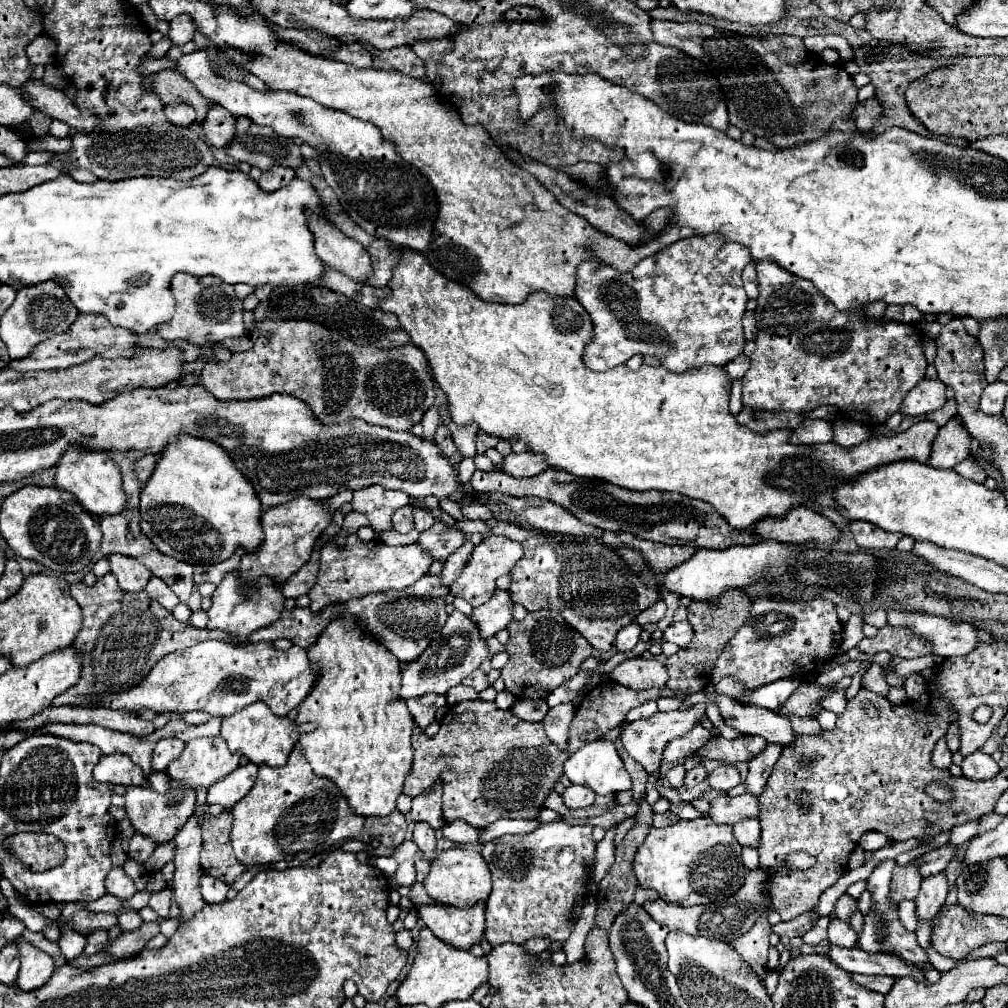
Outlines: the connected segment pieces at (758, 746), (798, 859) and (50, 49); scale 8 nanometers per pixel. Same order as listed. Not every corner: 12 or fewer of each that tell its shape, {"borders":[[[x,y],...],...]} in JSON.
{"borders":[[[711,737],[697,755],[723,763],[749,761],[767,741]],[[807,853],[789,855],[787,863],[793,869],[809,869],[815,859]],[[39,35],[27,47],[31,65],[51,63],[57,45]]]}

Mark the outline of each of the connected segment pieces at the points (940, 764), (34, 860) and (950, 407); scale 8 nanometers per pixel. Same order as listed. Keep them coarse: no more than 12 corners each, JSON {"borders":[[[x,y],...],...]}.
{"borders":[[[939,739],[931,765],[937,769],[949,769],[951,751],[945,739]],[[19,833],[11,847],[31,871],[65,861],[65,845],[49,833]],[[949,399],[939,411],[929,419],[937,425],[945,425],[955,411],[955,401]]]}

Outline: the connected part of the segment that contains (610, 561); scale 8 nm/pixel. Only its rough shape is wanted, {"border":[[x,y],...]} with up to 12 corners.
{"border":[[467,519],[523,545],[513,603],[561,611],[593,649],[659,599],[597,539]]}

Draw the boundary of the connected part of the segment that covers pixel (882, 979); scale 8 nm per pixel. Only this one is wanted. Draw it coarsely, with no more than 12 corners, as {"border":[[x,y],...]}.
{"border":[[853,975],[855,983],[889,993],[897,979],[889,975]]}

